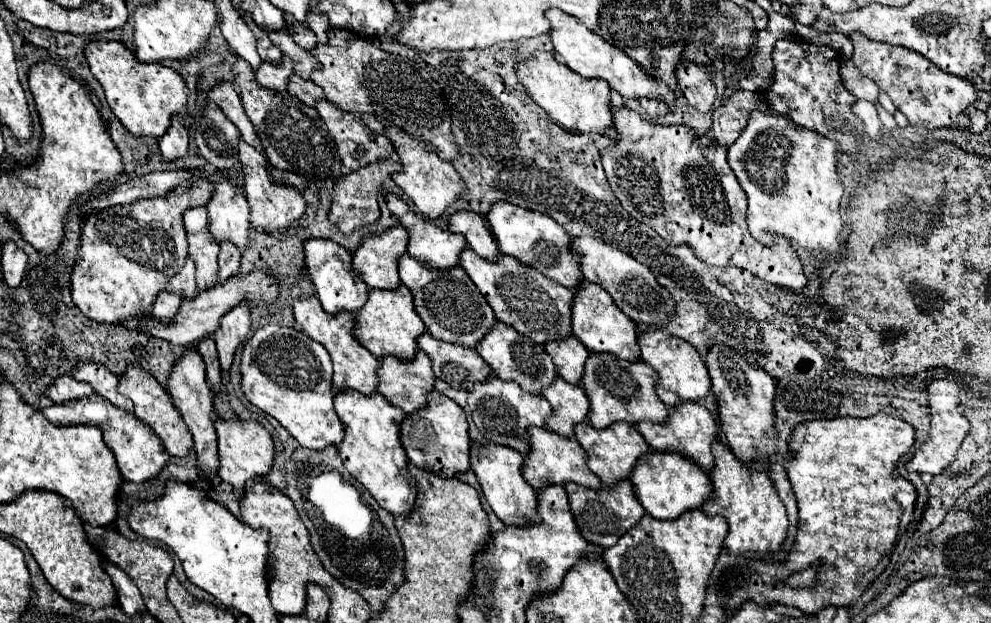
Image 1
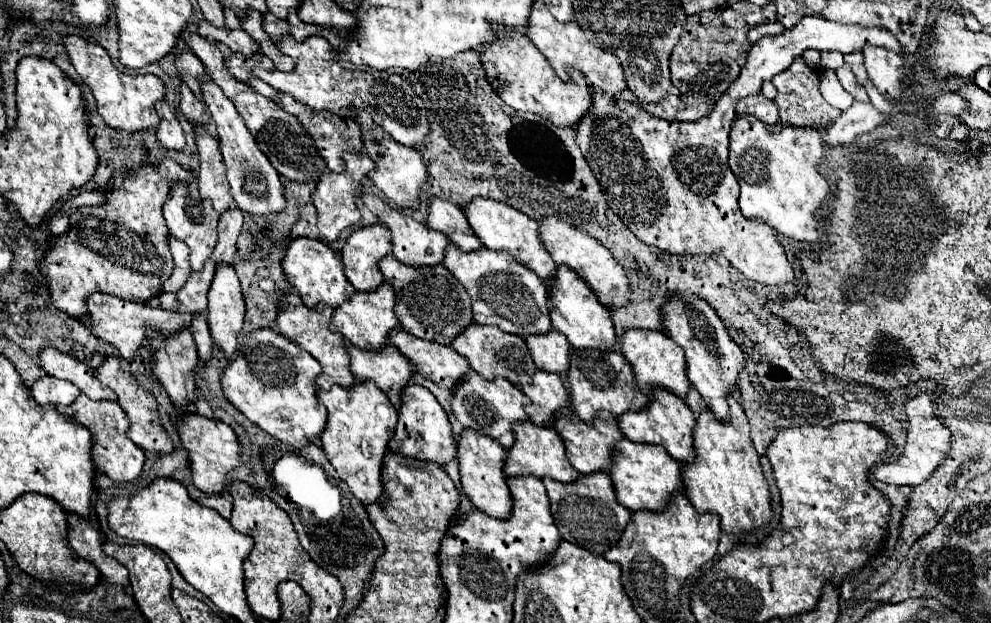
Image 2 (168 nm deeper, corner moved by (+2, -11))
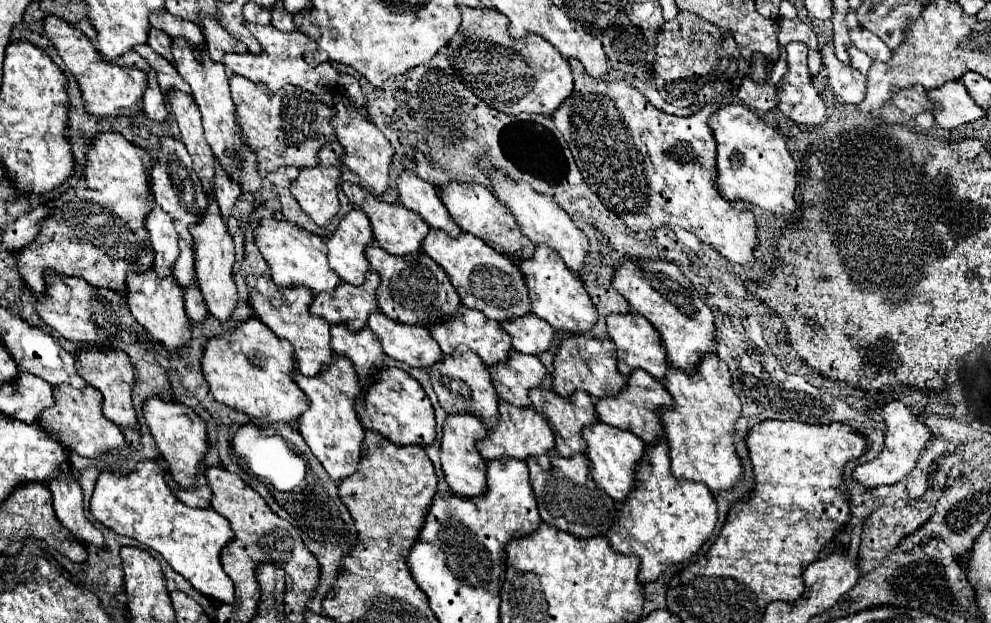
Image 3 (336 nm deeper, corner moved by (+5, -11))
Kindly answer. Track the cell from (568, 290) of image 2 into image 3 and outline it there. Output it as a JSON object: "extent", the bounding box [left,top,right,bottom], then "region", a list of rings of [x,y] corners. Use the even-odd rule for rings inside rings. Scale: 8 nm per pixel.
{"extent":[518,248,596,334],"region":[[[536,248],[534,256],[528,260],[518,262],[522,274],[526,276],[528,282],[528,292],[530,292],[530,302],[532,302],[532,312],[546,320],[552,328],[560,332],[574,332],[574,334],[588,334],[596,320],[596,308],[578,276],[574,276],[566,264],[562,264],[560,256],[552,252],[552,248]]]}

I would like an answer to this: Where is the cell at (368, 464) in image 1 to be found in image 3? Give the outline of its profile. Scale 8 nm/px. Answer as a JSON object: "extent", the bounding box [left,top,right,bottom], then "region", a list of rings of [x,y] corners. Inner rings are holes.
{"extent":[294,354,366,482],"region":[[[334,354],[330,368],[326,368],[322,376],[308,378],[300,372],[294,372],[294,380],[310,398],[310,408],[302,412],[298,420],[298,430],[310,446],[310,450],[314,452],[314,456],[324,466],[324,470],[330,474],[330,478],[342,482],[344,478],[358,472],[360,448],[366,432],[356,414],[356,398],[362,394],[356,368],[354,364],[350,364],[350,360],[342,360],[338,354]]]}

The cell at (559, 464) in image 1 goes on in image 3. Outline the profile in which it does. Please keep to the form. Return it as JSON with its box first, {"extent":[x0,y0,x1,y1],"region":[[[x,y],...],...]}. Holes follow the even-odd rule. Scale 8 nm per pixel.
{"extent":[478,400,554,470],"region":[[[500,400],[500,422],[494,430],[490,430],[486,434],[484,440],[478,442],[478,450],[482,454],[484,460],[502,460],[502,458],[516,458],[516,460],[528,460],[528,458],[536,458],[536,462],[542,466],[542,470],[550,470],[552,462],[550,462],[550,452],[554,450],[554,432],[550,428],[550,424],[546,422],[544,416],[540,416],[536,410],[520,410],[514,408],[512,404],[506,404],[504,400]]]}

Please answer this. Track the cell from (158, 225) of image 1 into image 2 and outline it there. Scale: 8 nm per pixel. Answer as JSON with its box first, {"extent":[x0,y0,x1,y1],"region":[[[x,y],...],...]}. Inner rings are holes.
{"extent":[41,158,191,318],"region":[[[165,158],[161,164],[157,164],[157,168],[149,168],[149,164],[145,164],[145,168],[139,168],[137,172],[127,172],[125,176],[113,176],[113,180],[109,180],[109,184],[103,188],[103,192],[105,192],[105,196],[107,196],[107,200],[105,200],[103,204],[99,204],[99,206],[83,206],[83,208],[73,210],[73,212],[69,214],[69,230],[67,230],[65,234],[61,234],[61,236],[55,238],[53,246],[49,248],[49,252],[45,252],[45,256],[43,256],[43,260],[41,260],[41,274],[47,278],[49,292],[51,292],[51,296],[53,296],[53,306],[59,308],[59,310],[63,310],[63,312],[67,312],[67,314],[73,316],[73,318],[81,318],[81,316],[87,316],[85,300],[87,300],[87,296],[89,296],[91,292],[95,292],[95,290],[101,290],[101,292],[105,292],[105,294],[119,296],[119,298],[131,300],[131,302],[147,302],[147,300],[151,300],[153,296],[157,296],[157,294],[161,292],[163,282],[165,282],[165,280],[169,278],[169,274],[173,272],[173,258],[171,258],[169,244],[167,244],[167,226],[165,226],[165,218],[163,218],[161,208],[163,208],[163,204],[165,204],[165,198],[167,198],[169,190],[171,190],[171,184],[177,182],[177,180],[189,180],[189,176],[191,176],[189,170],[181,168],[175,160]]]}

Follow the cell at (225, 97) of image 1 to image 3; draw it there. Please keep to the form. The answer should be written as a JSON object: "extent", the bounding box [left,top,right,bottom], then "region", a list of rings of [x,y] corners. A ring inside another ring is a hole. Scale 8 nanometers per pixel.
{"extent":[148,28,174,64],"region":[[[150,28],[150,40],[148,40],[148,44],[150,44],[160,56],[164,56],[170,64],[174,64],[172,40],[170,40],[164,32],[160,32],[160,30],[156,30],[156,28]]]}

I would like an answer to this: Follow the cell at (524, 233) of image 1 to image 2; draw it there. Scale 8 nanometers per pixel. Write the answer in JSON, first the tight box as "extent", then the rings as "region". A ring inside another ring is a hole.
{"extent":[463,198,557,280],"region":[[[489,198],[471,200],[463,208],[463,214],[465,214],[469,226],[473,228],[475,236],[483,242],[483,246],[487,246],[489,250],[505,250],[505,252],[509,252],[517,262],[521,262],[527,268],[531,268],[541,280],[553,278],[553,272],[557,270],[557,264],[551,260],[551,256],[545,250],[545,246],[541,246],[541,242],[537,238],[537,222],[533,218],[525,216],[523,212],[513,210],[507,204],[501,204],[497,200],[489,200]]]}

